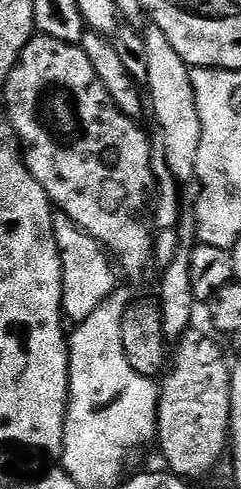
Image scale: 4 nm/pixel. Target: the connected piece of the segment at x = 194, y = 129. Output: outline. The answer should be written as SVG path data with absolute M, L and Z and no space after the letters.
M154 27L148 28L148 30L143 33L149 58L145 97L149 102L150 112L151 109L155 112L155 125L159 128L157 139L164 145L166 162L171 169L193 171L197 165L197 151L199 150L203 132L201 131L201 115L197 111L197 95L191 82L192 66L187 65L185 59L181 59L181 55L177 55L177 51L173 51L173 43L169 43L169 39L165 39L165 31Z

